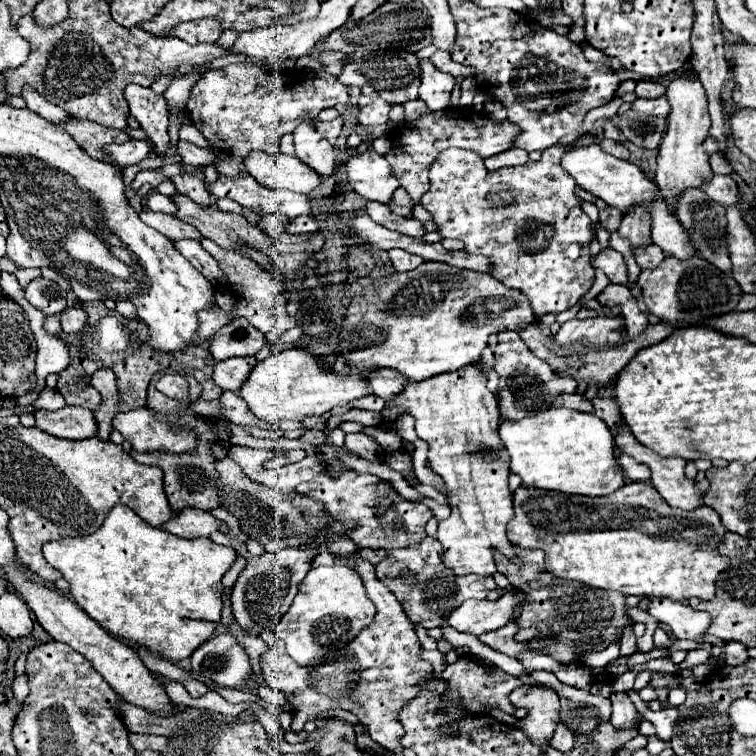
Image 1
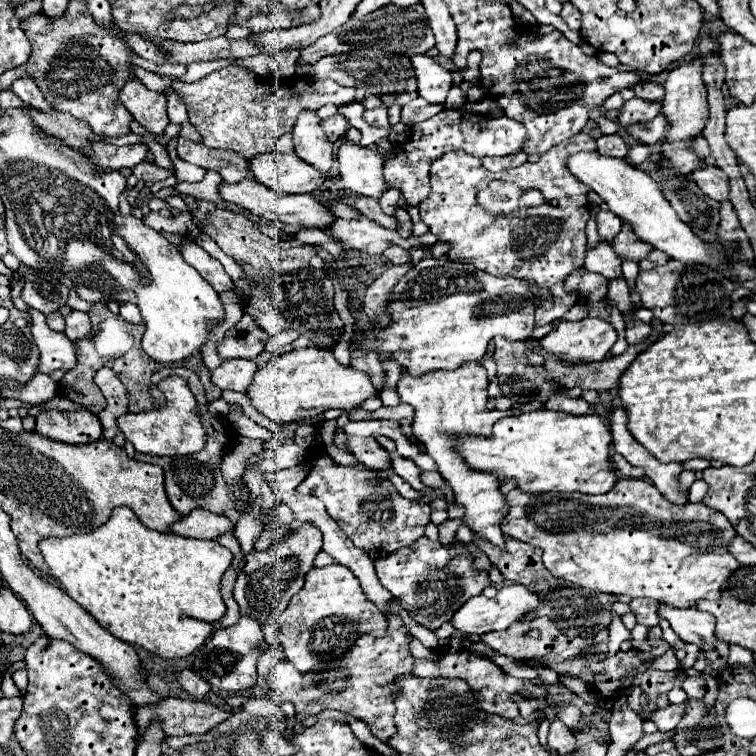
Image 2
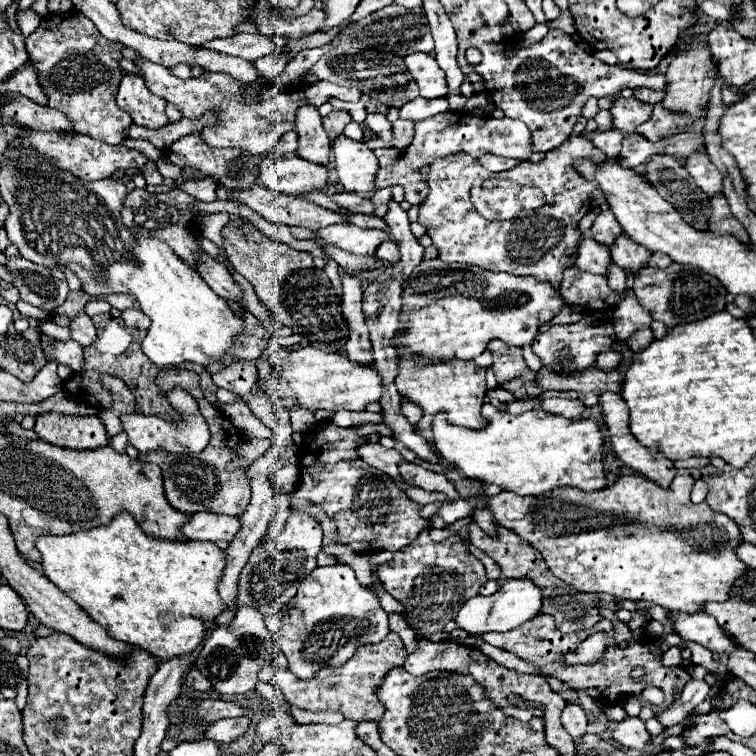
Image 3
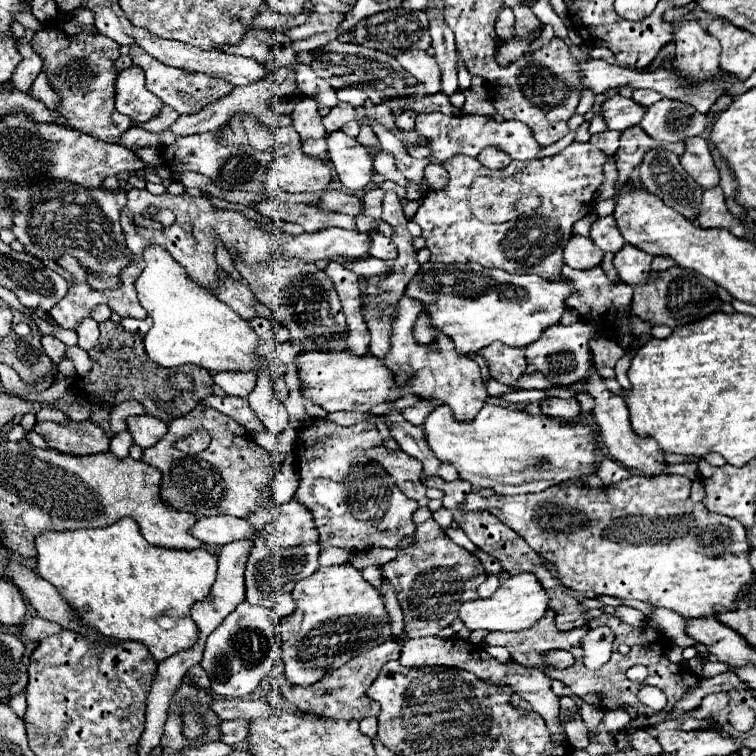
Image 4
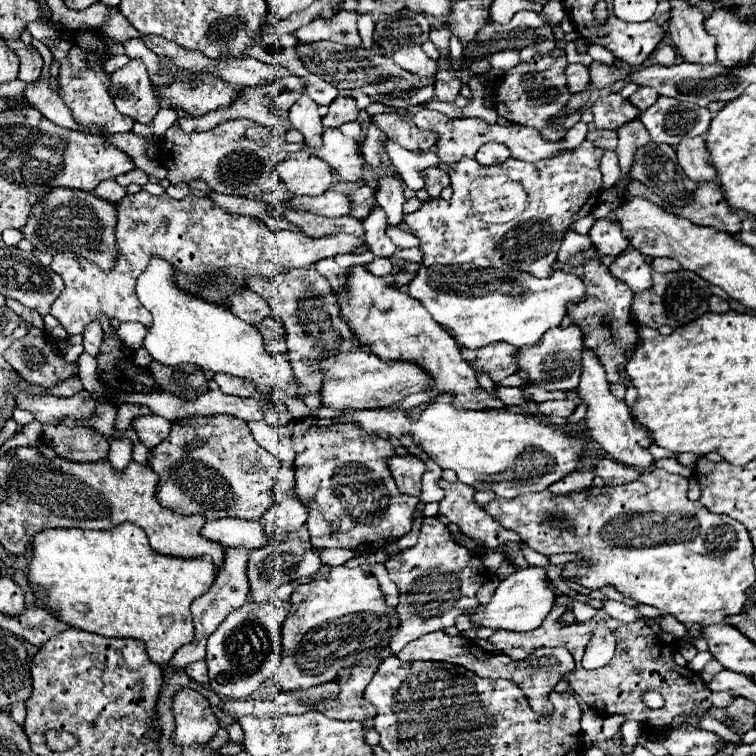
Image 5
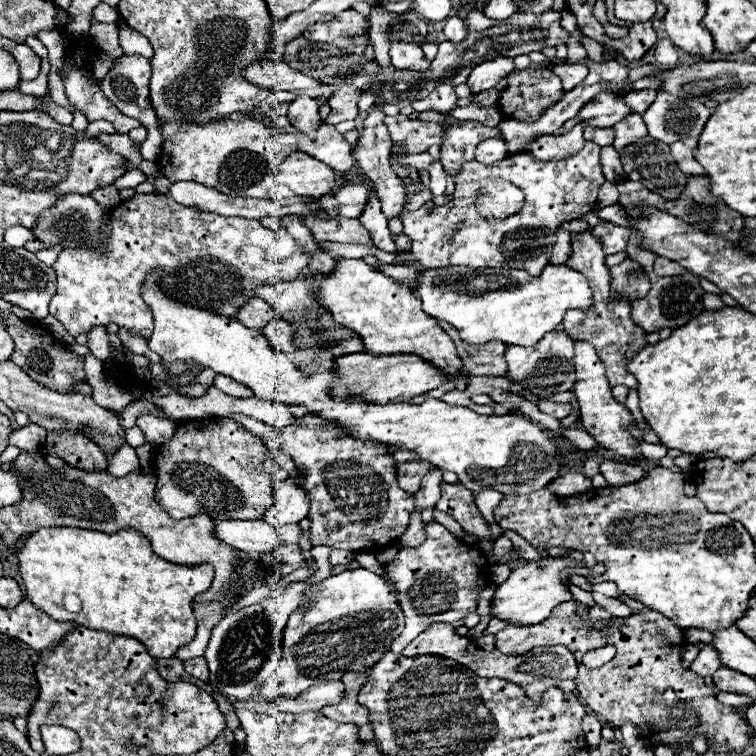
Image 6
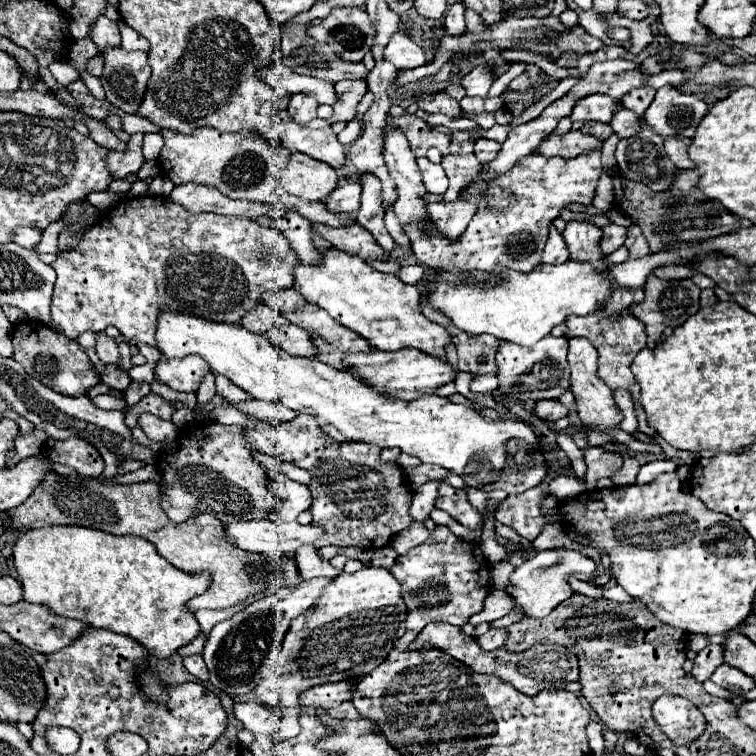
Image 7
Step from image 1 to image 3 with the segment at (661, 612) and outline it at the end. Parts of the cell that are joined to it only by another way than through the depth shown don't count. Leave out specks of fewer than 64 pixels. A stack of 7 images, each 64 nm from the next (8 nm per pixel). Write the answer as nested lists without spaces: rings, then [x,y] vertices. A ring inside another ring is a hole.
[[[672,612],[670,616],[672,616],[674,632],[680,634],[686,642],[698,642],[714,654],[722,654],[722,652],[730,654],[734,648],[738,648],[732,642],[732,638],[722,632],[718,622],[706,612],[696,612],[696,614]]]

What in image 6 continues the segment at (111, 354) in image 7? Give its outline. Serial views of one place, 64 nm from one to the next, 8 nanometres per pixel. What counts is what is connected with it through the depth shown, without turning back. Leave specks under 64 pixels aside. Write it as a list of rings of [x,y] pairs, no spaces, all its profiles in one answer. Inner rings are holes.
[[[96,326],[88,332],[88,348],[100,360],[106,360],[110,356],[110,342],[104,326]]]

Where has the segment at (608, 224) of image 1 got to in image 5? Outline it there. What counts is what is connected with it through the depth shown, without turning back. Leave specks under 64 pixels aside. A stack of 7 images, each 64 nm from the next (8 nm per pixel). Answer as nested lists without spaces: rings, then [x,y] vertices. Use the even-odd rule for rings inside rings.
[[[608,218],[596,220],[594,226],[590,228],[588,236],[590,236],[590,240],[594,242],[594,246],[598,248],[600,254],[618,256],[620,252],[624,252],[628,248],[628,240],[622,236],[618,222],[612,222]]]

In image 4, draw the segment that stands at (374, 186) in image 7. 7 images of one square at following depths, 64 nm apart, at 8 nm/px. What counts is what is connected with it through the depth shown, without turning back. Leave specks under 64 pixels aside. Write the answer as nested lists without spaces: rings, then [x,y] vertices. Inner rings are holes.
[[[372,232],[372,248],[370,248],[370,256],[380,258],[380,260],[394,260],[396,258],[396,246],[392,244],[390,238],[386,238],[380,232]]]

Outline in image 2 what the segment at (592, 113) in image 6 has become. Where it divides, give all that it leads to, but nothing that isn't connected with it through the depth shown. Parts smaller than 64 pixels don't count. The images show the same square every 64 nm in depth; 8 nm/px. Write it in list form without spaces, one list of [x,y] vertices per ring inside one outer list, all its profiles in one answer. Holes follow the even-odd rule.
[[[632,98],[624,102],[622,112],[618,116],[618,122],[622,128],[626,128],[632,122],[646,122],[656,118],[662,112],[662,102],[648,102],[642,98]]]

